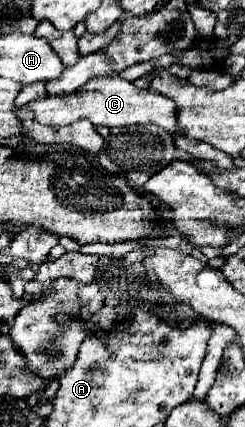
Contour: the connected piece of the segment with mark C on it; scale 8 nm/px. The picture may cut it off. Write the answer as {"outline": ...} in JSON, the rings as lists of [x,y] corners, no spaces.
{"outline":[[[118,75],[92,77],[86,85],[70,95],[48,95],[26,109],[34,111],[36,121],[44,125],[70,125],[78,119],[90,119],[94,127],[128,127],[128,125],[158,125],[168,133],[176,133],[176,103],[162,93],[152,93],[152,89],[138,89]]]}

